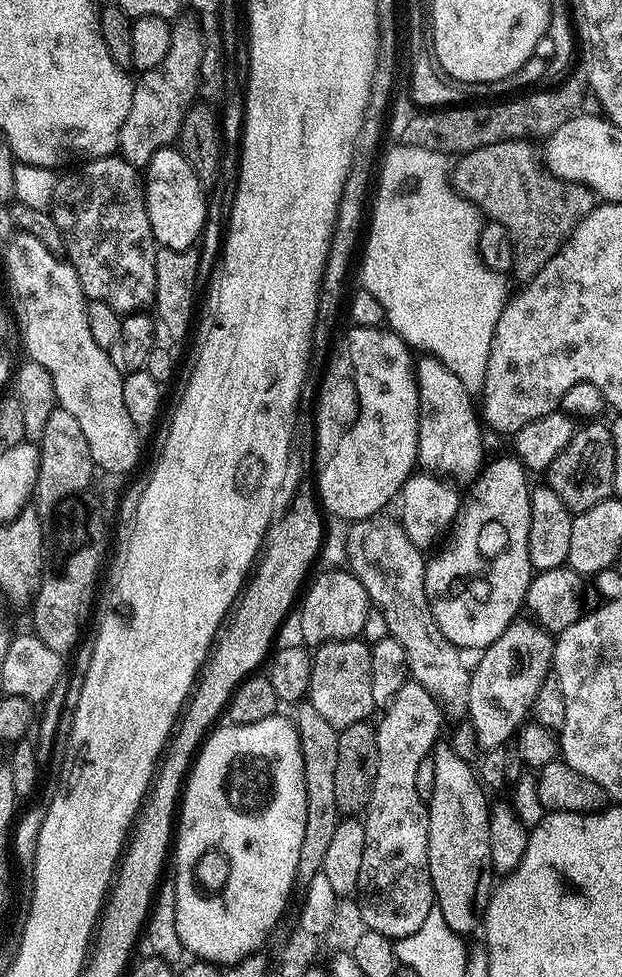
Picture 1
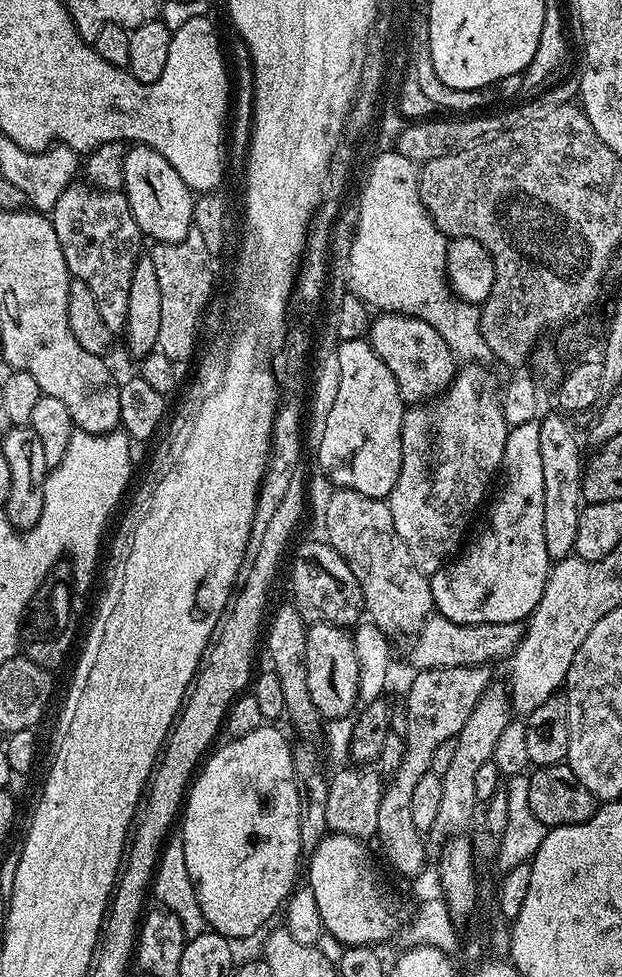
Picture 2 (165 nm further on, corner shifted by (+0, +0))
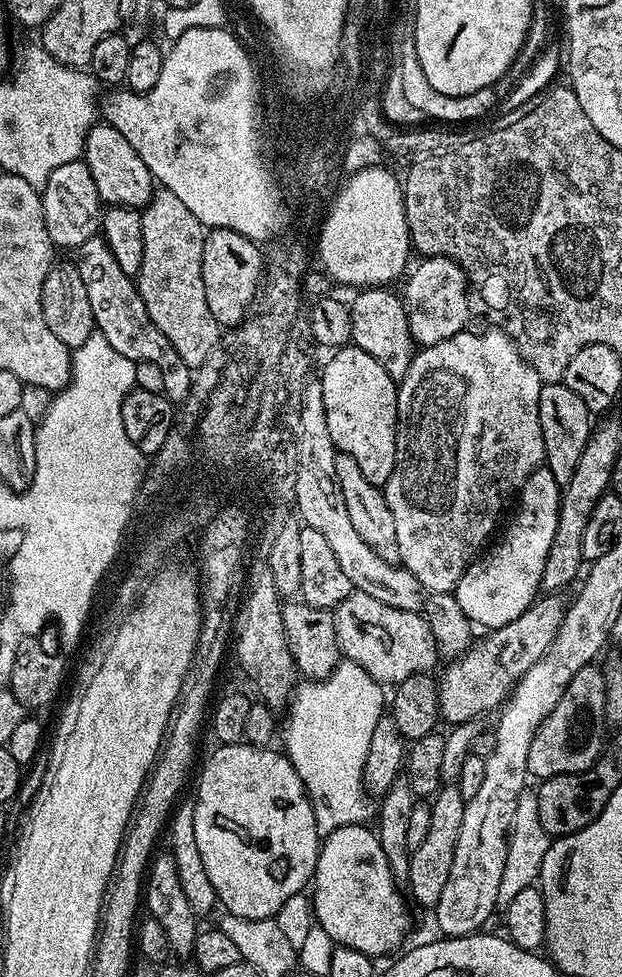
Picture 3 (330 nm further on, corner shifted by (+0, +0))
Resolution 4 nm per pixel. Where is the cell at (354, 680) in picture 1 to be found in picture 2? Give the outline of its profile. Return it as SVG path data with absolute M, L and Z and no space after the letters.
M313 624L308 628L306 686L316 711L325 721L343 720L353 715L360 700L360 671L356 642L348 628L339 628L333 624Z

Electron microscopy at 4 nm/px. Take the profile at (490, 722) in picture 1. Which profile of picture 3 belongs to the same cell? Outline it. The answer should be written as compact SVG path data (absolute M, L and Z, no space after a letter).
M455 786L441 787L430 804L430 834L422 841L422 846L411 849L409 858L409 878L406 888L412 891L412 896L428 910L435 909L438 898L442 898L442 890L450 879L450 866L454 863L454 846L458 846L458 829L462 827L462 814L464 813L464 799Z

